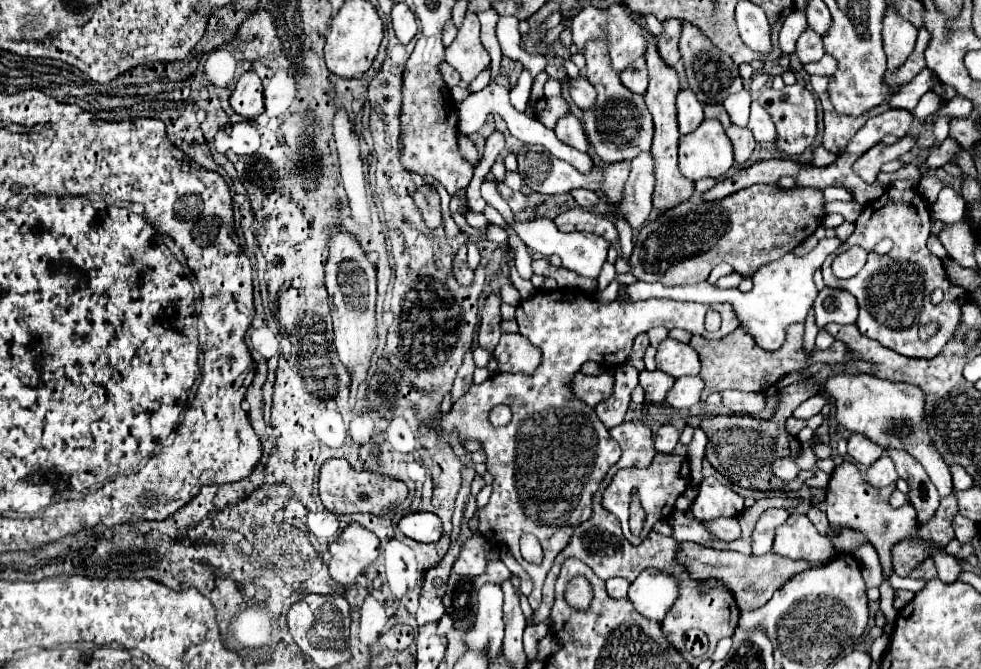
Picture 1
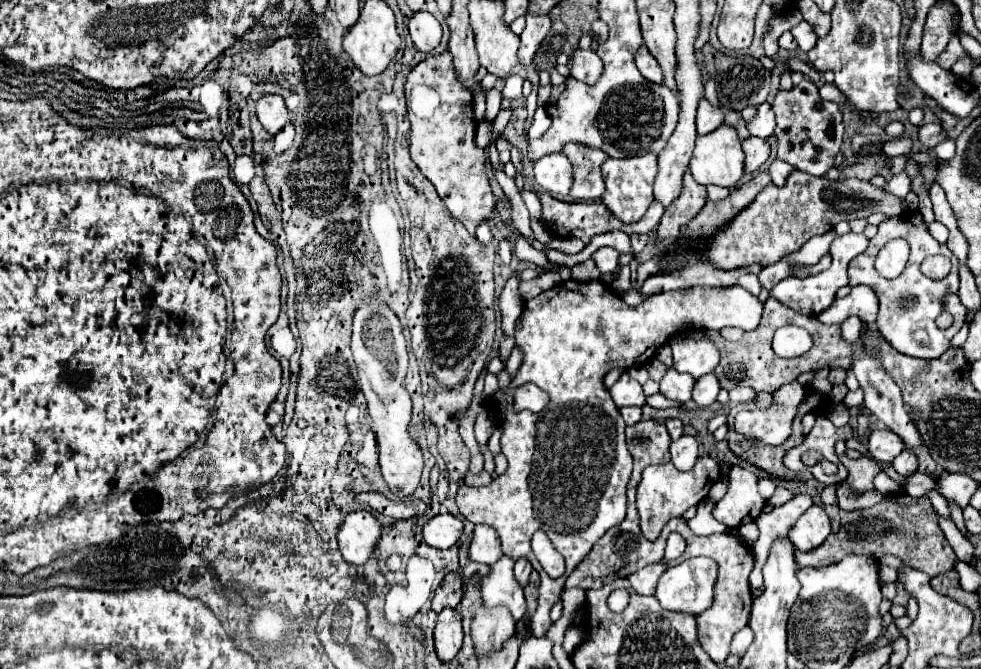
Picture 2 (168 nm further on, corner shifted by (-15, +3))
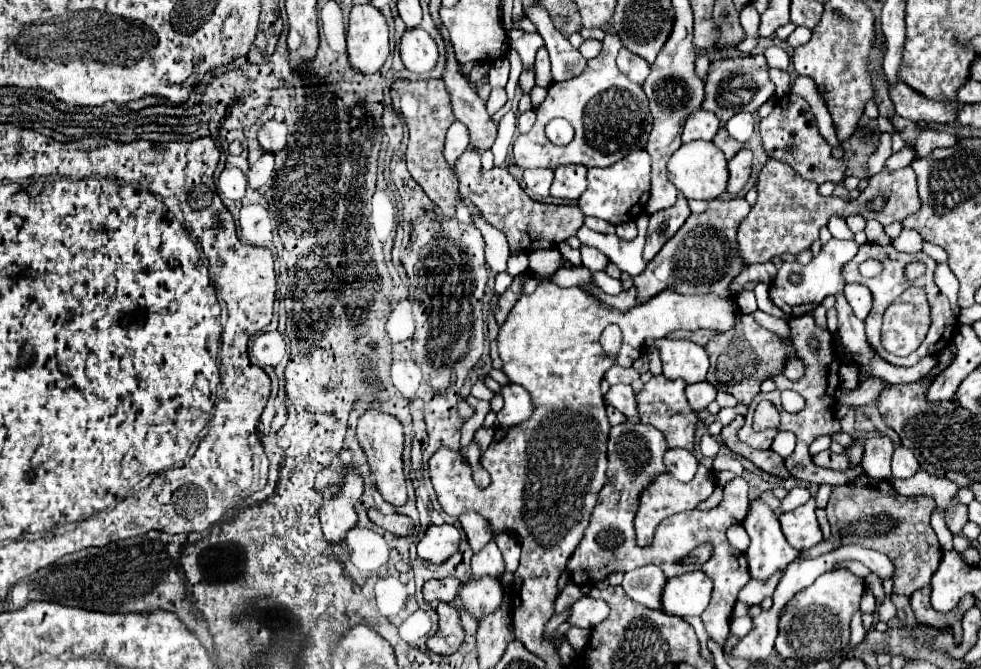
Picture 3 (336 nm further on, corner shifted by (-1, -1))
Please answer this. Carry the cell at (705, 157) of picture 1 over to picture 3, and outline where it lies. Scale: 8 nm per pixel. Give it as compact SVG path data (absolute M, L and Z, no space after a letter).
M694 140L682 144L668 160L668 178L686 198L714 200L726 190L728 184L728 166L726 166L724 152L716 148L714 142L706 142L706 140L698 140L698 142Z

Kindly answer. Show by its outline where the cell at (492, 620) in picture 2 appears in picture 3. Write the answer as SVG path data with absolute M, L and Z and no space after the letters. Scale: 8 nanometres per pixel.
M486 576L480 580L468 580L460 588L460 596L464 602L464 610L476 620L482 620L482 616L488 616L502 604L504 592L498 580Z

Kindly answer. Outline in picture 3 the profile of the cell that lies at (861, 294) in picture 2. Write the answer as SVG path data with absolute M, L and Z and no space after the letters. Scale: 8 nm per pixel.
M846 284L844 286L844 296L846 296L848 304L852 306L854 314L860 320L866 320L866 316L870 314L870 308L872 308L870 290L866 286L862 286L862 284Z

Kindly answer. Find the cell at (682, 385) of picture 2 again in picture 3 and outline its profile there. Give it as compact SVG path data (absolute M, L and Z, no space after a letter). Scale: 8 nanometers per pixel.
M662 374L660 376L652 376L644 384L644 388L636 396L636 400L638 400L640 422L642 424L660 426L658 430L666 436L668 448L686 448L686 450L692 450L692 446L694 446L694 426L698 422L698 416L688 406L688 400L684 396L684 386L686 384L682 380L666 380Z

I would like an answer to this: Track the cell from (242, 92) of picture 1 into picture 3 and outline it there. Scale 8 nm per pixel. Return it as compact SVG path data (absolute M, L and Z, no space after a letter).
M268 120L258 130L258 142L266 152L276 152L286 146L286 134L288 134L288 130L286 130L284 122Z

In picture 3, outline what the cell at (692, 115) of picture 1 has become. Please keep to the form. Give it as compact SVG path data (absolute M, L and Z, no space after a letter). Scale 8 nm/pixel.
M698 110L692 112L684 124L682 132L682 142L692 142L692 140L712 140L716 130L720 126L720 120L714 116L714 112Z

